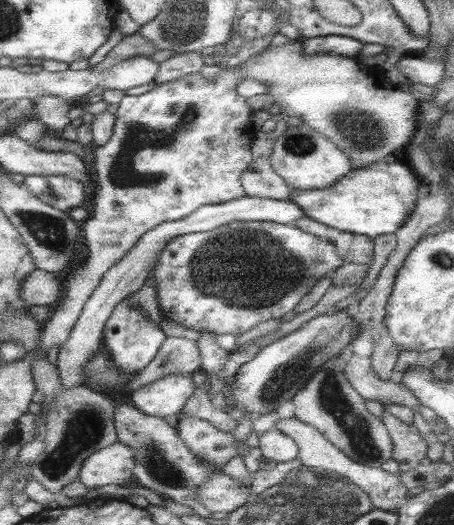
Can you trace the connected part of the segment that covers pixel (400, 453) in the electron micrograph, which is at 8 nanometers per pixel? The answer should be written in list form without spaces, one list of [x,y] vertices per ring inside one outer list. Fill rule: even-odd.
[[[380,403],[383,407],[382,423],[387,429],[387,434],[391,439],[391,458],[398,463],[399,472],[408,471],[415,465],[420,463],[420,459],[424,459],[427,452],[427,441],[418,433],[413,425],[403,424],[399,419],[392,417],[386,410],[387,403]]]

